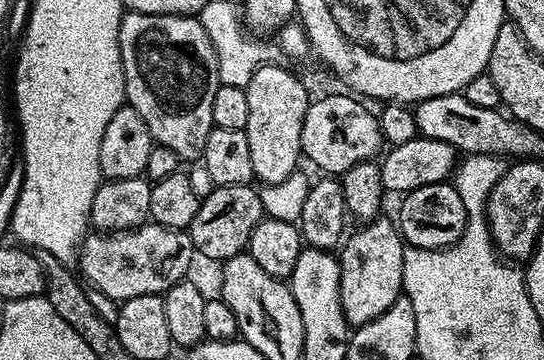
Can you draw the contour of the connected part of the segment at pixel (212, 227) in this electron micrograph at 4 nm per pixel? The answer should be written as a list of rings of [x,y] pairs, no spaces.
[[[217,185],[209,190],[186,232],[192,236],[192,248],[199,256],[201,253],[212,261],[223,263],[247,250],[250,235],[265,212],[259,192],[252,185]]]

